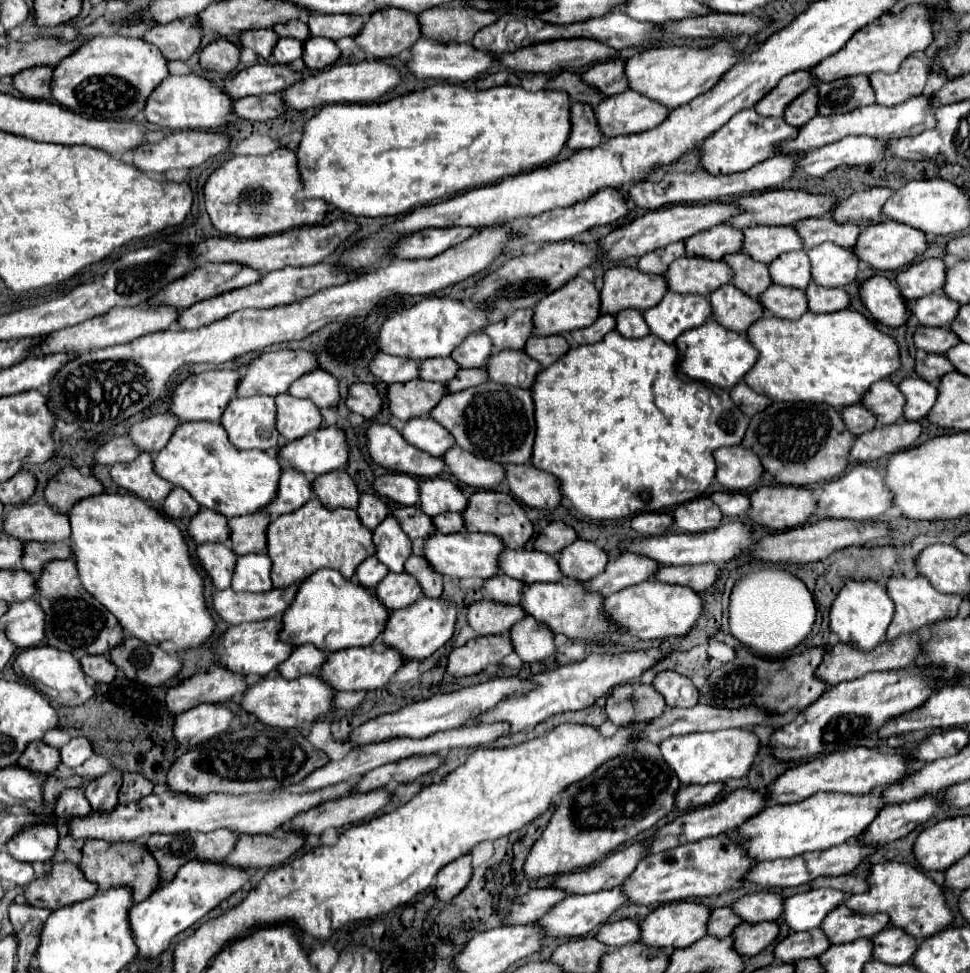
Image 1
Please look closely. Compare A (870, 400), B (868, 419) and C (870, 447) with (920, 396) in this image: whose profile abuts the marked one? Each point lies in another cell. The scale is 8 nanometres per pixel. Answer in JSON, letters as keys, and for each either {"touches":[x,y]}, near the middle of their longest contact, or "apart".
{"A":{"touches":[904,402]},"B":"apart","C":{"touches":[913,420]}}

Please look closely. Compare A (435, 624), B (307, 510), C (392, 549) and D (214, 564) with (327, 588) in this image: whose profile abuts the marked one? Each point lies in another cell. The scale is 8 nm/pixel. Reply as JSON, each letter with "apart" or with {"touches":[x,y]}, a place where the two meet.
{"A":{"touches":[386,624]},"B":{"touches":[329,568]},"C":"apart","D":"apart"}

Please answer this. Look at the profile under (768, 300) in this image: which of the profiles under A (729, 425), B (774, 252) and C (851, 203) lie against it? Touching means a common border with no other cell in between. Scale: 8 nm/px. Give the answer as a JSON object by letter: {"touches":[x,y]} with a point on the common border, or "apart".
{"A":"apart","B":"apart","C":"apart"}

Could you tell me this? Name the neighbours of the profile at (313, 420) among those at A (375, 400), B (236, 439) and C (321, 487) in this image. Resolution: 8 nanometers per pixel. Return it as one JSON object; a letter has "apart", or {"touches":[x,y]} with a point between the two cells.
{"A":"apart","B":{"touches":[275,419]},"C":"apart"}

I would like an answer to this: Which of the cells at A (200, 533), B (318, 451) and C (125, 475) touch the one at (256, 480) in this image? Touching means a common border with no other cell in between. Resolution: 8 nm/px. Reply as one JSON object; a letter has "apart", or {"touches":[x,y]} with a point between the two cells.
{"A":{"touches":[216,511]},"B":{"touches":[279,461]},"C":{"touches":[160,475]}}

